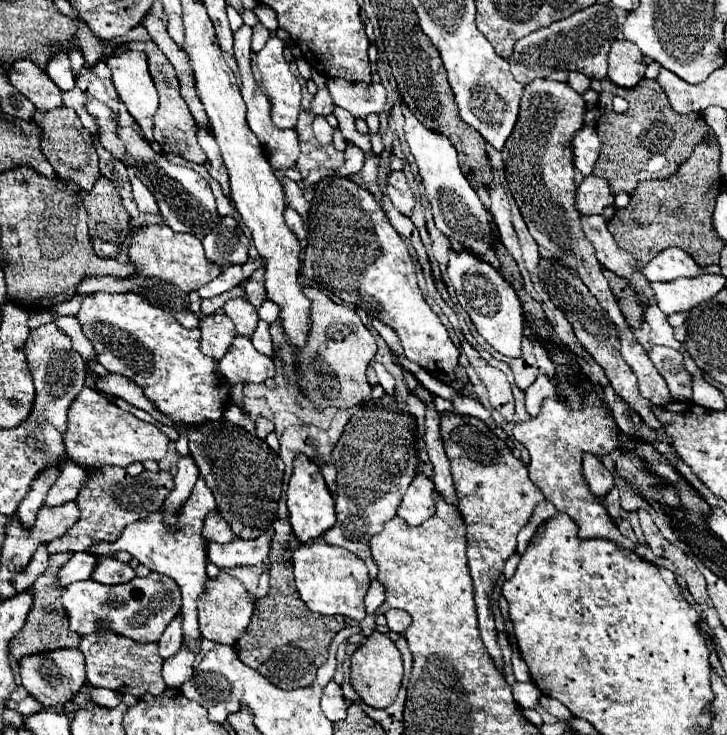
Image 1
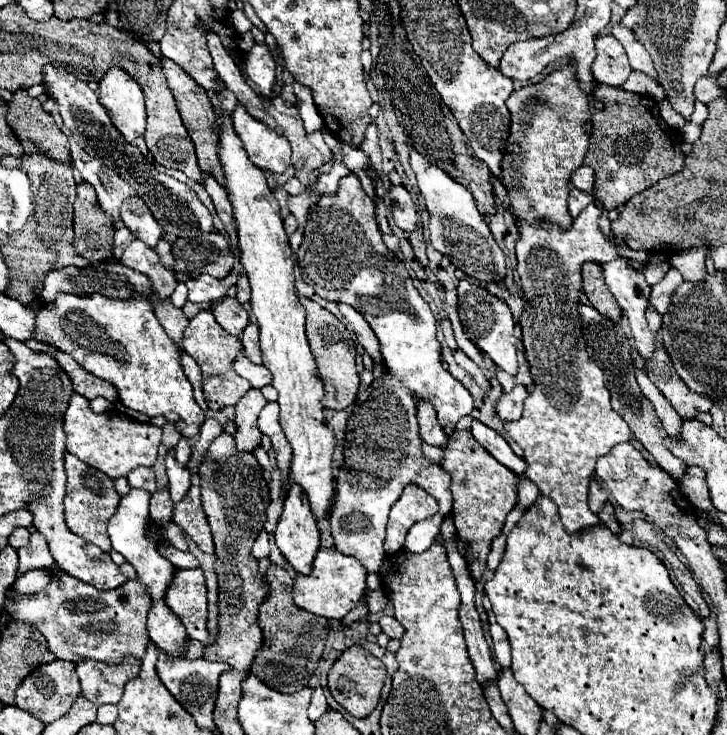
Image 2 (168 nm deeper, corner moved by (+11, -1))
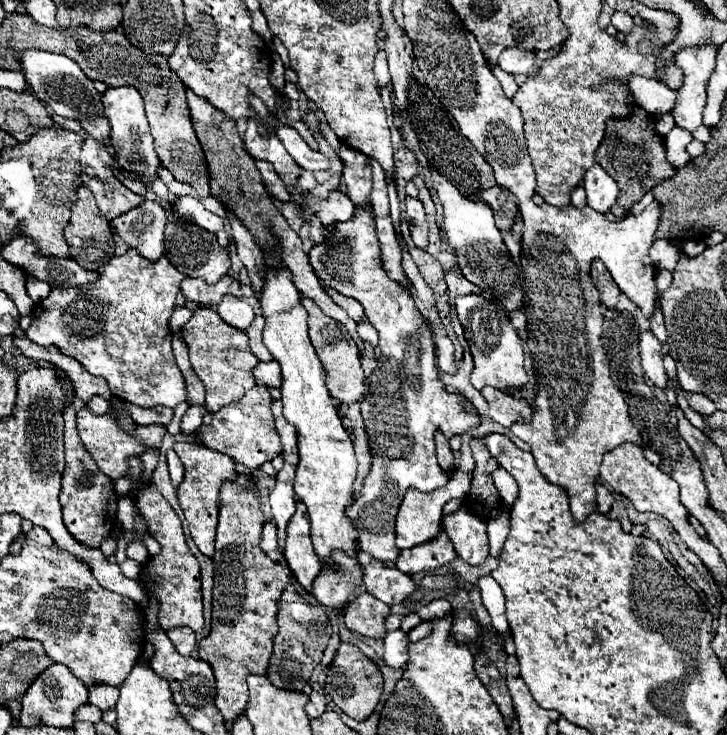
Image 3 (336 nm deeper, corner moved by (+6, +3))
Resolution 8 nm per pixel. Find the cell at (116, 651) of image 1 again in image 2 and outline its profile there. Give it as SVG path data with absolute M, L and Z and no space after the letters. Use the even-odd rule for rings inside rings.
M126 658L118 666L96 660L82 660L76 666L82 684L82 696L88 698L94 706L116 704L122 698L126 682L138 676L138 670L140 660L136 658Z

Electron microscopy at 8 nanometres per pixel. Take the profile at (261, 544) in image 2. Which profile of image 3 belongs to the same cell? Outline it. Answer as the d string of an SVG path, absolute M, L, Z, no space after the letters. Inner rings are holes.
M267 522L263 526L263 538L261 538L261 550L271 552L277 550L277 526L273 522Z

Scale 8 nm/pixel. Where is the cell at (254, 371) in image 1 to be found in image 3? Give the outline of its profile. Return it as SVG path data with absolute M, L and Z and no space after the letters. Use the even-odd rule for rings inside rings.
M271 360L271 362L259 362L253 368L253 376L263 386L269 386L269 388L271 386L275 386L275 388L281 386L281 370L279 370L279 364L275 360Z

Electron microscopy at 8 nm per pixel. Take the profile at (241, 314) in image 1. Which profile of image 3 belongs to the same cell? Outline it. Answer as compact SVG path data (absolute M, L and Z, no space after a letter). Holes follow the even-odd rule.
M225 296L221 300L221 304L217 306L217 312L219 316L233 328L239 328L239 330L247 330L249 324L253 322L255 318L255 312L253 308L241 300L241 298L235 298L235 296Z

